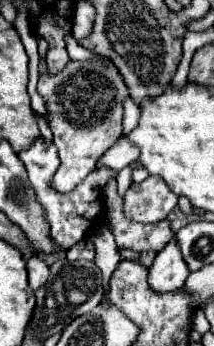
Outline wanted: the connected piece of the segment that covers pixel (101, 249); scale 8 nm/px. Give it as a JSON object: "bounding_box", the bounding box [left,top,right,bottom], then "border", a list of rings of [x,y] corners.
{"bounding_box":[90,227,120,293],"border":[[[98,227],[96,233],[90,235],[90,239],[96,245],[96,259],[94,259],[94,263],[98,265],[98,269],[102,273],[102,285],[104,285],[104,293],[106,293],[110,275],[114,273],[116,265],[120,263],[118,245],[116,245],[114,235],[110,233],[108,227]]]}

